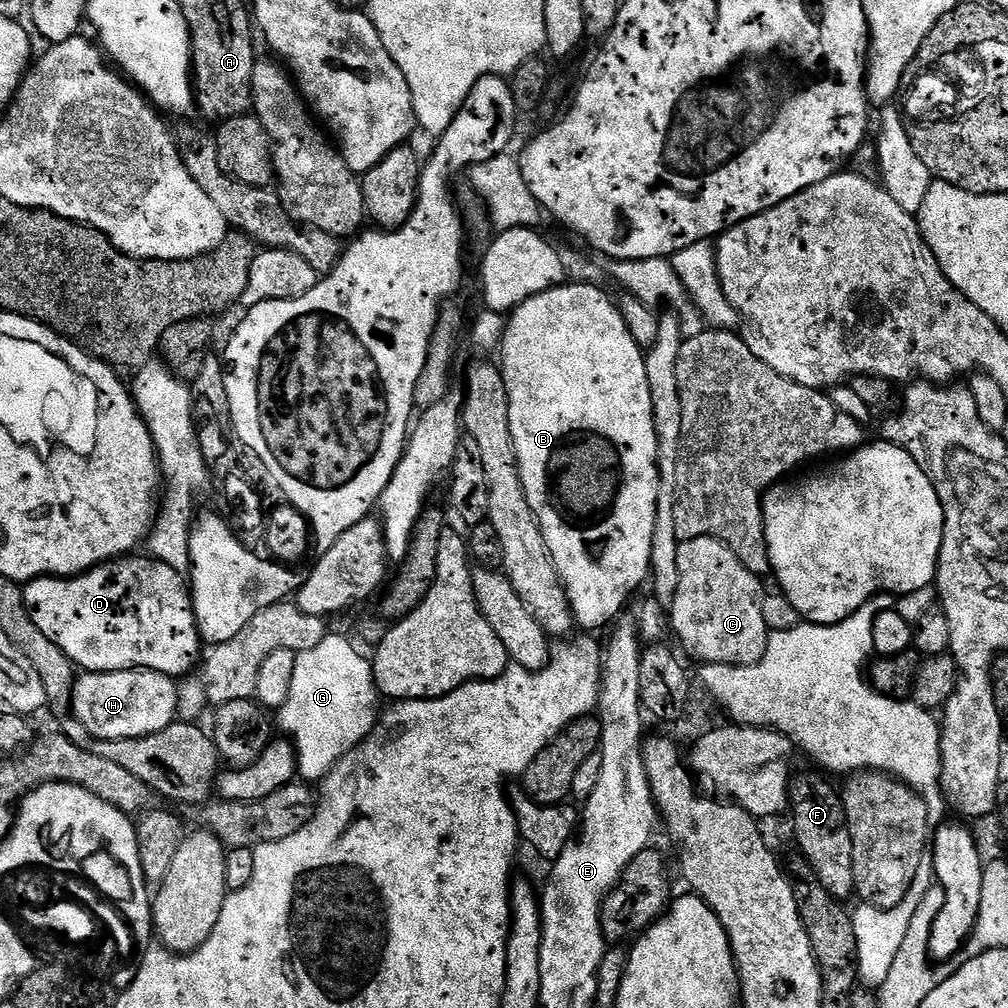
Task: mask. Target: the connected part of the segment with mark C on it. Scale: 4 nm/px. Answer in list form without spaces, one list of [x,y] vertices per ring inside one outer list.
[[[690,538],[683,541],[678,550],[678,590],[672,595],[670,605],[670,628],[676,631],[680,644],[704,664],[757,664],[766,654],[769,631],[762,618],[762,602],[766,595],[761,577],[756,576],[737,558],[736,552],[730,550],[721,540]]]

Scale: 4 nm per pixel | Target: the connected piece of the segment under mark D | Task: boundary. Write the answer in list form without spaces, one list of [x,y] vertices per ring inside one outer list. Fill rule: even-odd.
[[[129,554],[122,556],[118,560],[109,560],[106,564],[100,564],[97,568],[92,568],[88,572],[82,572],[78,576],[67,578],[57,578],[54,576],[41,576],[37,579],[27,581],[23,585],[24,609],[30,614],[34,626],[54,642],[54,646],[61,648],[68,657],[72,659],[73,665],[84,672],[112,672],[130,671],[132,669],[148,669],[158,671],[173,678],[183,678],[197,667],[202,656],[202,641],[200,638],[200,628],[196,625],[196,615],[192,609],[192,594],[185,577],[178,570],[166,566],[166,562],[154,560],[144,554]]]

